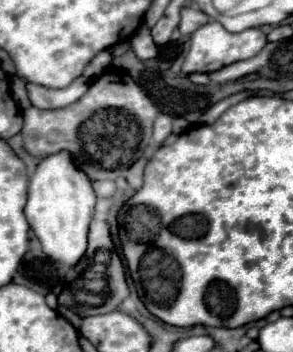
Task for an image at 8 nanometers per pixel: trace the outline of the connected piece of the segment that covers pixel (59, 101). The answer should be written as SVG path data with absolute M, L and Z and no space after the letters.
M78 77L76 81L72 81L68 87L64 89L50 89L50 87L42 87L36 83L26 83L26 91L30 97L30 103L38 109L58 109L58 107L66 107L74 101L78 101L88 87L88 79L86 77Z

